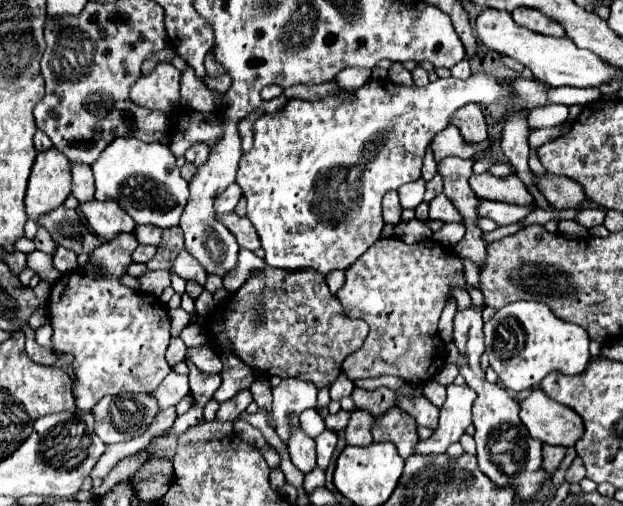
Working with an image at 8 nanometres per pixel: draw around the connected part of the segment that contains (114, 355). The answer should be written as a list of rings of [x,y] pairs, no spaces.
[[[119,233],[91,253],[91,261],[105,269],[103,277],[67,273],[51,289],[47,309],[51,315],[53,345],[57,355],[71,353],[75,357],[77,383],[73,385],[73,395],[75,405],[83,411],[91,411],[105,395],[153,393],[171,373],[165,361],[165,351],[171,341],[167,309],[157,297],[119,283],[137,245],[133,233]]]

